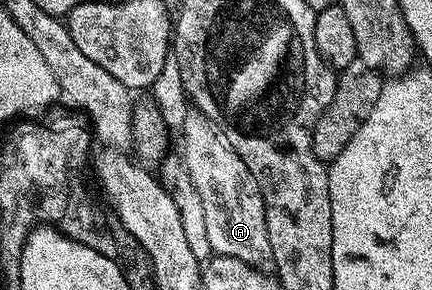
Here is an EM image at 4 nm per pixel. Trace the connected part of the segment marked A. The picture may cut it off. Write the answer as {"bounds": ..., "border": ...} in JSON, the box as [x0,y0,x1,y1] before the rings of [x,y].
{"bounds":[182,111,271,266],"border":[[[190,111],[182,121],[182,161],[204,207],[205,230],[208,231],[212,254],[240,259],[246,265],[265,266],[271,255],[266,208],[260,187],[244,159],[236,155],[219,133],[218,126],[203,113]]]}

